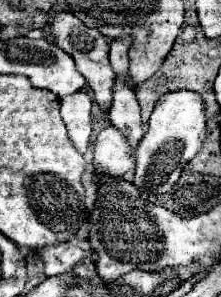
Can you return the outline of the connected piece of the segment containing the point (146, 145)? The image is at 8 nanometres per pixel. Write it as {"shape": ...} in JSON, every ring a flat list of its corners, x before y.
{"shape":[[169,92,163,96,149,118,149,130,143,136,141,144,135,150,135,178,133,184,141,188,145,184,145,190,149,190,155,196,165,194,181,174,181,166,187,166,187,162,199,152,201,144,205,140,205,106,201,98,195,92]]}

